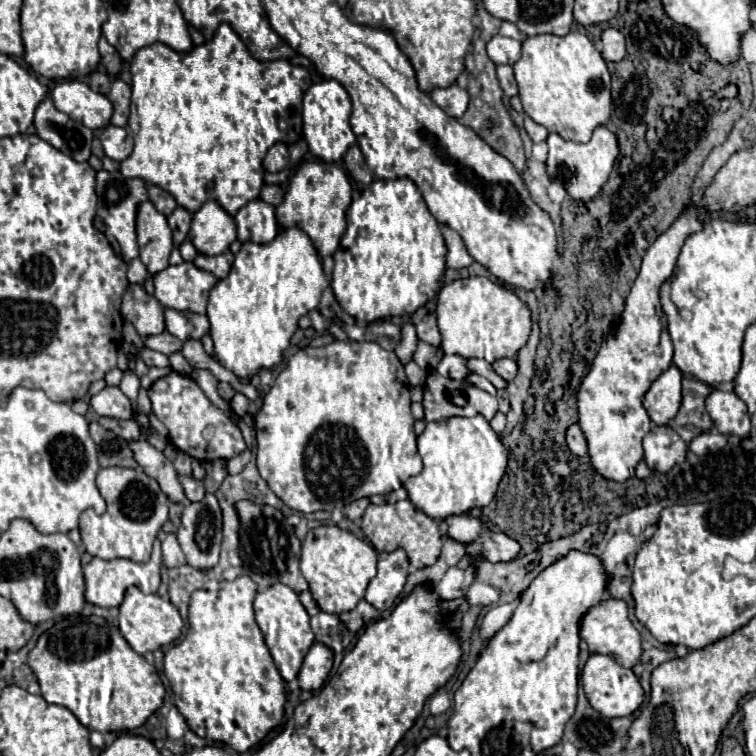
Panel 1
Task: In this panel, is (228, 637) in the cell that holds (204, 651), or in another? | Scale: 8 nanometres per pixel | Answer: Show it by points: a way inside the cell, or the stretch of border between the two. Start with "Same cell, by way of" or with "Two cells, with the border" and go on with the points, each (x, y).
Same cell, by way of (214, 631)

